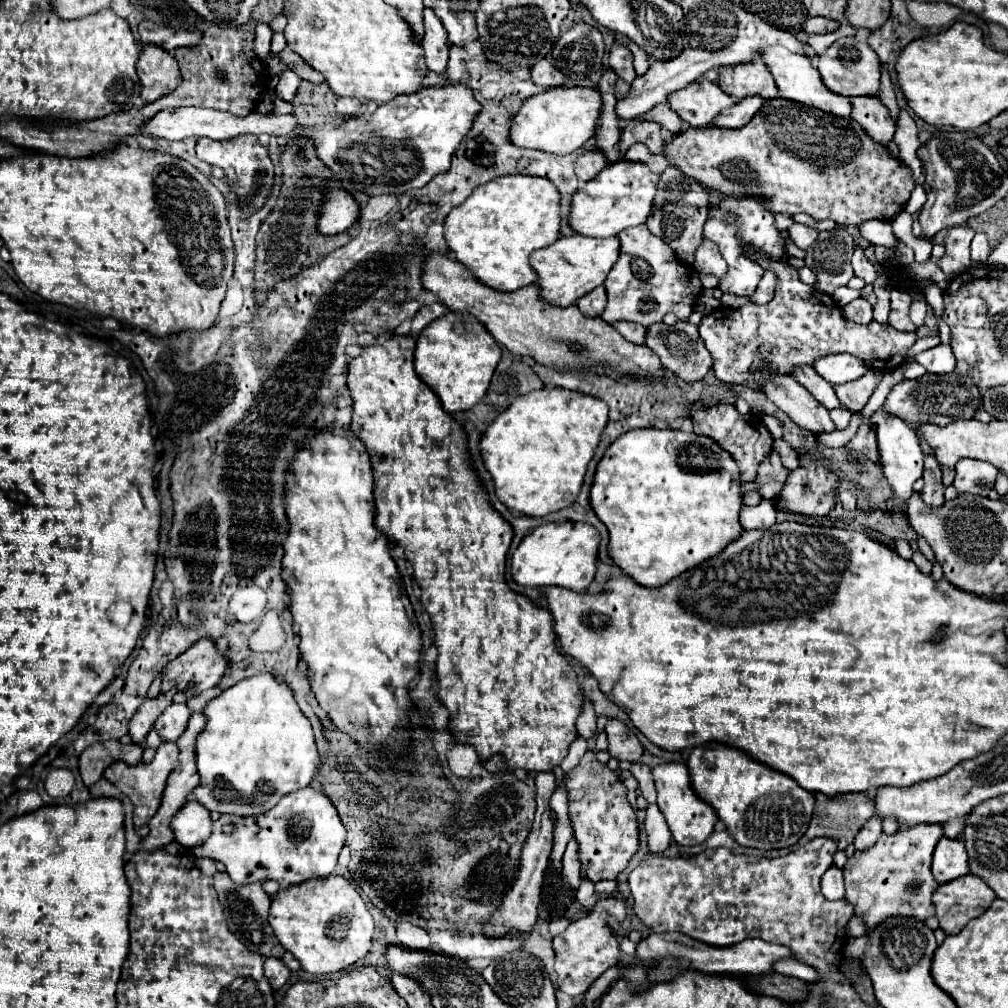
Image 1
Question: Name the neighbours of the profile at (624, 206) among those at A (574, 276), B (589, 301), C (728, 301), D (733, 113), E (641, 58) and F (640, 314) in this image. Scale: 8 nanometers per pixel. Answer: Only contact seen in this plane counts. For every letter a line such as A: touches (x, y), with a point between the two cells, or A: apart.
A: touches (593, 236)
B: apart
C: apart
D: apart
E: apart
F: touches (630, 227)

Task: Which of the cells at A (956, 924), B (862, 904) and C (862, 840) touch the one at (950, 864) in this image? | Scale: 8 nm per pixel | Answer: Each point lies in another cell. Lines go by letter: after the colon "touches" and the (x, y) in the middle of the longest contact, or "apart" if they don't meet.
A: touches (954, 879)
B: touches (931, 862)
C: apart

